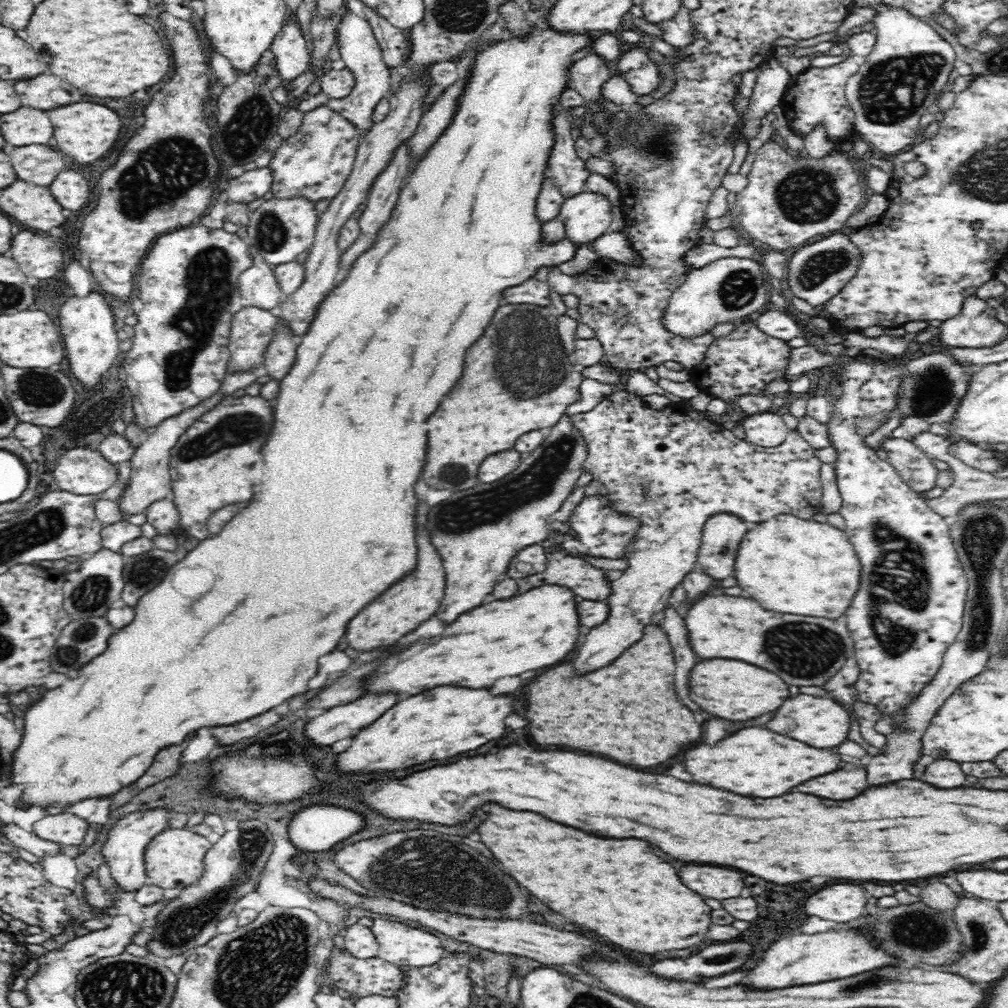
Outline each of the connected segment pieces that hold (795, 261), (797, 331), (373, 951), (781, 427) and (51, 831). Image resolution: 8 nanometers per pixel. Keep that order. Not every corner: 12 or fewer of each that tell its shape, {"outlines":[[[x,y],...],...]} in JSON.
{"outlines":[[[844,232],[790,256],[785,289],[814,307],[856,277],[862,249]],[[784,310],[762,313],[760,333],[784,342],[802,336]],[[355,923],[340,934],[348,952],[360,959],[379,954],[372,929]],[[771,410],[741,418],[745,440],[775,447],[788,436],[782,415]],[[78,814],[38,820],[32,831],[66,849],[83,844],[91,826]]]}

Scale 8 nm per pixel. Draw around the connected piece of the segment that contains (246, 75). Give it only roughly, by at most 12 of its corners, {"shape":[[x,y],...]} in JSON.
{"shape":[[270,49],[212,102],[222,167],[262,156],[285,111]]}

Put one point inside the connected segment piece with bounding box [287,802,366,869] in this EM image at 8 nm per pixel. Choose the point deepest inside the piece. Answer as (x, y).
(318, 827)

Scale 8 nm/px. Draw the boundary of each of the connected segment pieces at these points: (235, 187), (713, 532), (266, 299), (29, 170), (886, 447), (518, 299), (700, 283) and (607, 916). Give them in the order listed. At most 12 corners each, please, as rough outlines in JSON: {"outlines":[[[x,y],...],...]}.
{"outlines":[[[256,166],[230,179],[228,204],[262,199],[272,184],[269,168]],[[726,511],[704,522],[697,569],[734,574],[740,542],[753,525]],[[259,258],[240,274],[244,306],[270,310],[284,298],[273,267]],[[5,146],[26,182],[46,186],[68,168],[64,154],[48,146]],[[908,439],[878,444],[899,478],[919,494],[934,487],[930,456]],[[549,268],[501,294],[503,304],[551,306]],[[755,258],[692,269],[661,316],[684,339],[768,302]],[[492,802],[476,830],[554,912],[650,954],[712,924],[644,840]]]}

